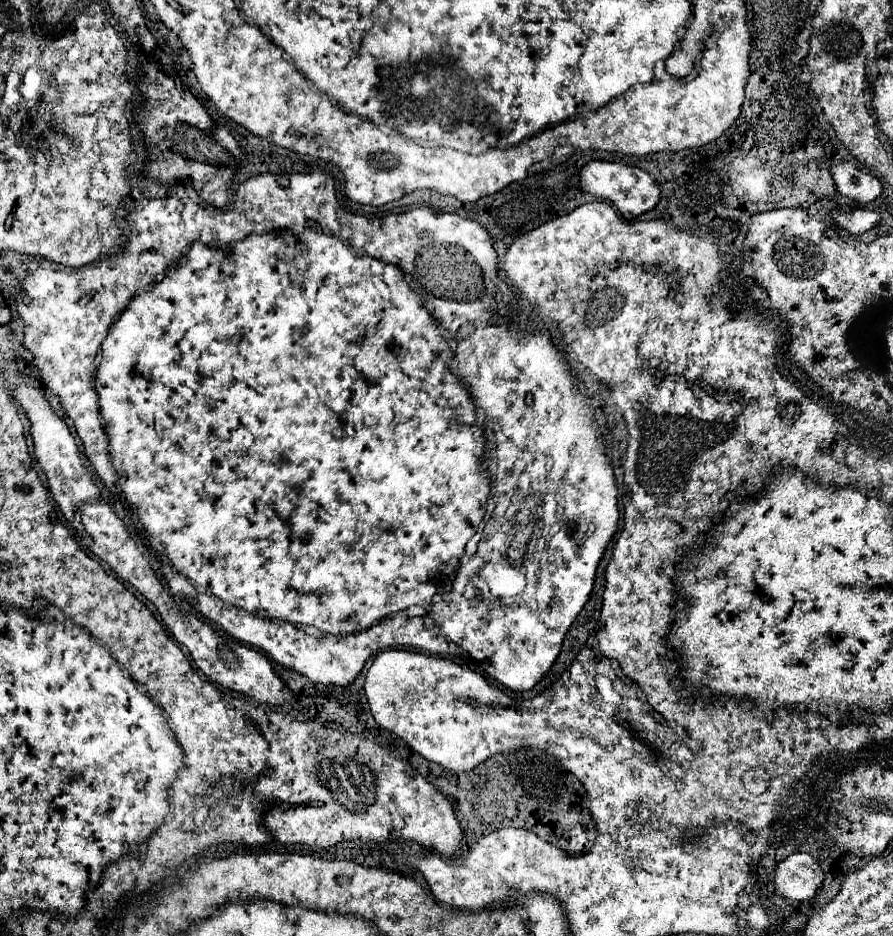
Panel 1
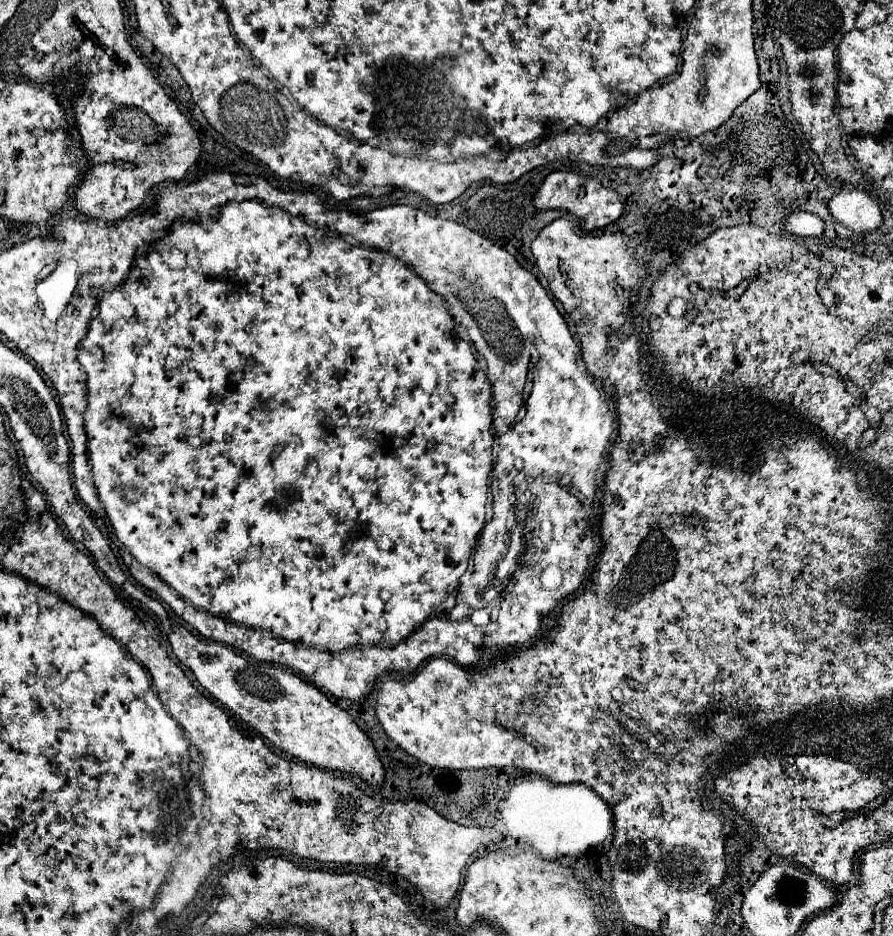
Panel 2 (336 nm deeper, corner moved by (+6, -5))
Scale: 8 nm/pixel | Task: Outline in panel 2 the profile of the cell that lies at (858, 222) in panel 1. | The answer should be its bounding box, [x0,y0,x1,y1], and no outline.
[783,211,825,237]

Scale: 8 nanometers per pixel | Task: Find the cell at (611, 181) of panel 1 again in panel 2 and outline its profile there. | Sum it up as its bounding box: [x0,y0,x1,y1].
[533,171,623,231]

